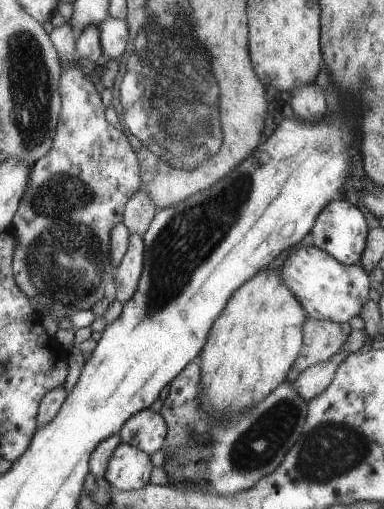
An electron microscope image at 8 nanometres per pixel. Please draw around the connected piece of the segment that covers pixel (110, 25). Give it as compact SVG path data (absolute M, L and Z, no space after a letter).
M109 17L100 27L105 57L117 59L127 51L130 27L127 20Z

